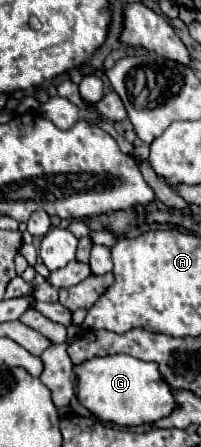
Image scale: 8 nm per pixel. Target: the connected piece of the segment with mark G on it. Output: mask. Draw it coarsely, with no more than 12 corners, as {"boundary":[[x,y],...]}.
{"boundary":[[128,354],[74,364],[78,402],[104,422],[168,416],[154,362]]}

